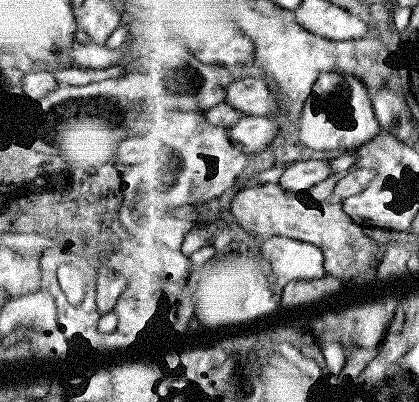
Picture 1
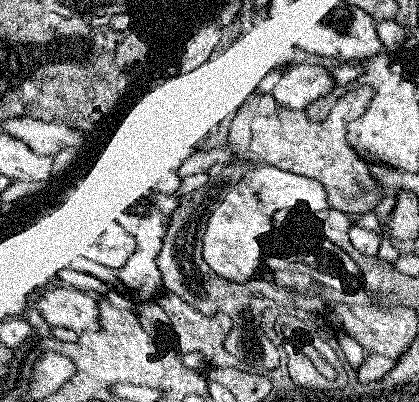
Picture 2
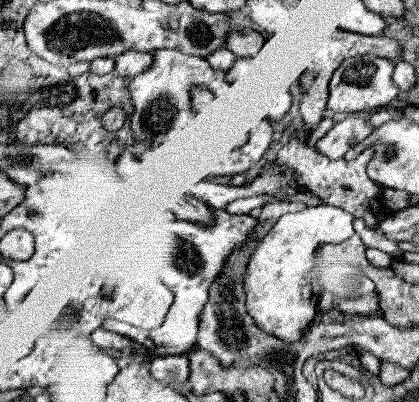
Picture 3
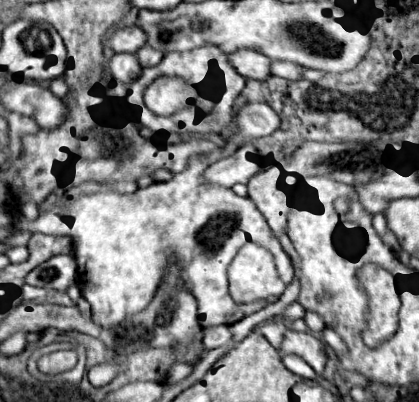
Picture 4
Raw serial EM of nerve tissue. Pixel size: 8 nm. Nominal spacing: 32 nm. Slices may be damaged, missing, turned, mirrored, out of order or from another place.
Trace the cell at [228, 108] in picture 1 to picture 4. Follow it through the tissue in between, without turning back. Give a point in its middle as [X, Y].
[148, 57]

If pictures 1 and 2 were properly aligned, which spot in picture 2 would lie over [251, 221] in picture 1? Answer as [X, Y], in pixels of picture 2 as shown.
[245, 151]

